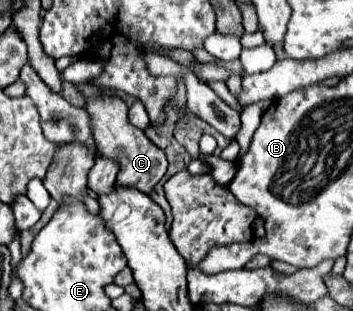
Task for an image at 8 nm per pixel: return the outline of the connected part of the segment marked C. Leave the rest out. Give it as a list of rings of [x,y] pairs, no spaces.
[[[117,95],[89,97],[89,99],[85,99],[85,111],[89,113],[91,133],[95,135],[93,139],[97,143],[97,149],[103,155],[119,159],[121,171],[119,171],[117,185],[129,185],[143,193],[149,193],[153,189],[153,185],[165,175],[167,159],[165,159],[165,153],[157,145],[153,145],[141,129],[137,129],[135,125],[129,123],[129,117],[127,117],[129,109],[123,103],[123,99],[119,99]]]

